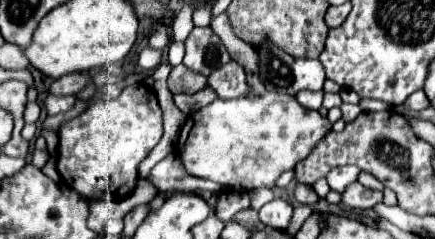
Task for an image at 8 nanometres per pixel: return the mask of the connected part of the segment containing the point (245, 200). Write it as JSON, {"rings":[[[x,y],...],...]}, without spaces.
{"rings":[[[228,192],[220,194],[216,206],[212,208],[212,214],[218,214],[222,222],[228,222],[238,210],[250,208],[250,196],[246,192]]]}

